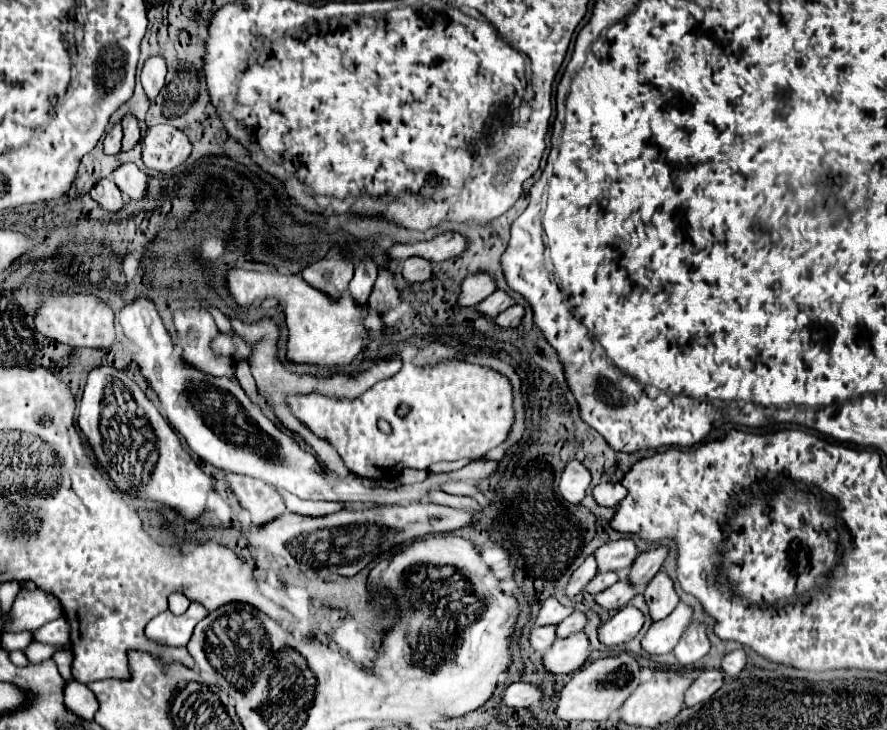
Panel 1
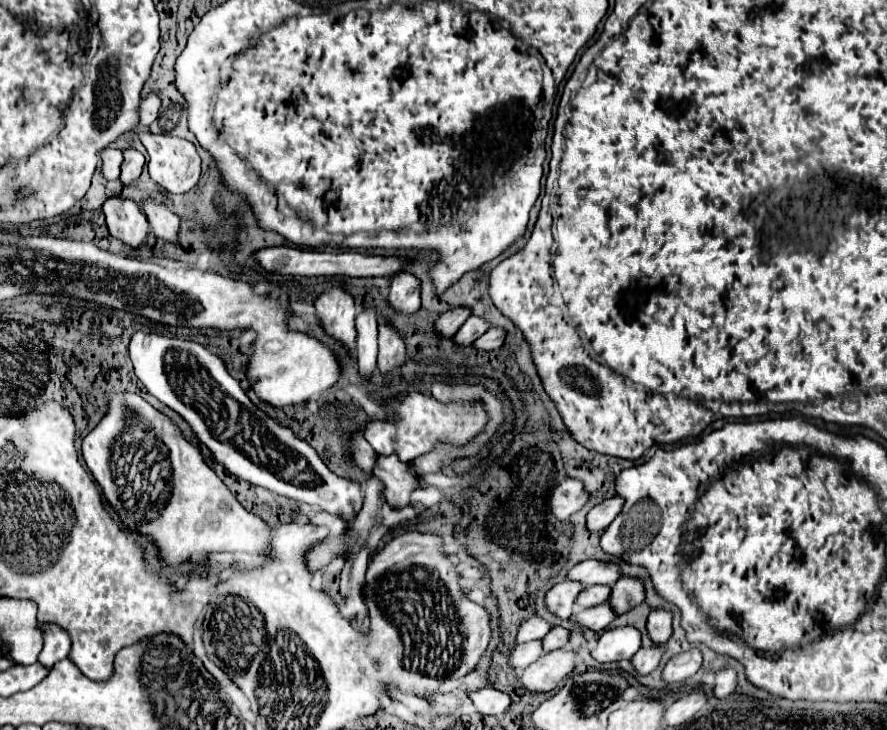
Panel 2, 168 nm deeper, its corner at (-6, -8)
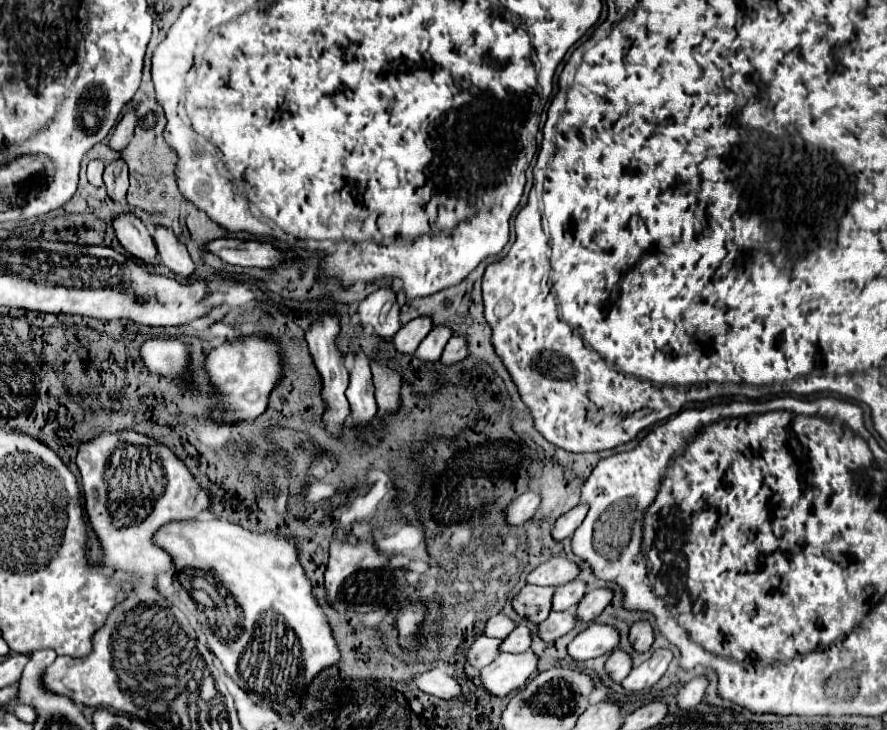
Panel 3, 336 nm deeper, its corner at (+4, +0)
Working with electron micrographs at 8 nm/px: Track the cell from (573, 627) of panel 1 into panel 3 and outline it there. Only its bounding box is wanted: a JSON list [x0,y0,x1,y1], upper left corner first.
[501,624,531,652]

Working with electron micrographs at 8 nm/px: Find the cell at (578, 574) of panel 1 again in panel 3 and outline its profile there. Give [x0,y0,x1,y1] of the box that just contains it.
[513,586,555,622]

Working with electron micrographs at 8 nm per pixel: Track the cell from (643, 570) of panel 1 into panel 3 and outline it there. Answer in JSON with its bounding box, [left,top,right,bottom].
[577,588,613,622]

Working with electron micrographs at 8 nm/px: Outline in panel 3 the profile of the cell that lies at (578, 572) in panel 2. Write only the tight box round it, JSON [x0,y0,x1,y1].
[527,556,581,586]

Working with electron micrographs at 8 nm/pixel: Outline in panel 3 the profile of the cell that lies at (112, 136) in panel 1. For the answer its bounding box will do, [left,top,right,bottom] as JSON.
[87,160,105,186]

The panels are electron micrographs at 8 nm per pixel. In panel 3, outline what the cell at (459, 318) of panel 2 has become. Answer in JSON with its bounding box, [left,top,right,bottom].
[393,318,433,354]

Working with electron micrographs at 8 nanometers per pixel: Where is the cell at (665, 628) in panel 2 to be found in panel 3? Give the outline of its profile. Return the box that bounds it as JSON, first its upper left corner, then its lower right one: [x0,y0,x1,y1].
[629,620,655,652]

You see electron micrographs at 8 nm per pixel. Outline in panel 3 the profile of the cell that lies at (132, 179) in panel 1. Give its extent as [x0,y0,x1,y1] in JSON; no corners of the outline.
[153,226,193,278]

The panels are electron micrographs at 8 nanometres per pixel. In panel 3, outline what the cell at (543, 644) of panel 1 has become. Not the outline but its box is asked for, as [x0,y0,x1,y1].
[467,636,503,668]

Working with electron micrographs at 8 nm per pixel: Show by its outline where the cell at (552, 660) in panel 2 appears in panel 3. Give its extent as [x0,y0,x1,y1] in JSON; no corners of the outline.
[481,652,539,696]

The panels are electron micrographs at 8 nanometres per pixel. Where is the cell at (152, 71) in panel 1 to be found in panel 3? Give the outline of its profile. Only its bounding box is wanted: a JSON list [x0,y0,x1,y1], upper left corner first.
[109,110,137,150]

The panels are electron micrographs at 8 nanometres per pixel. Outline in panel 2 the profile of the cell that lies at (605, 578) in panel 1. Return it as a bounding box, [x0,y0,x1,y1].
[575,586,611,608]

